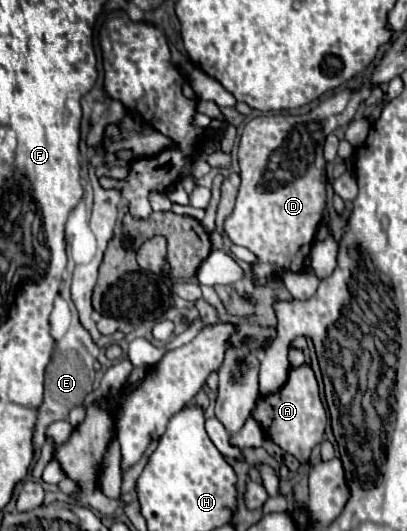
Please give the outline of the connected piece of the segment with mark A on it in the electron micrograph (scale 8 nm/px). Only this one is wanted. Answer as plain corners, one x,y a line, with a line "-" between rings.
307,363
289,369
285,385
271,395
259,397
251,415
259,425
263,425
263,431
273,439
275,445
279,445
283,451
291,453
299,461
307,461
311,449
323,441
328,423
327,412
319,397
315,373

